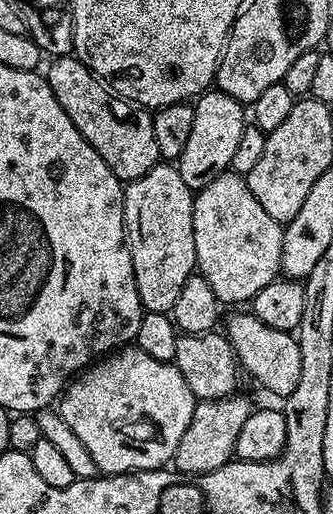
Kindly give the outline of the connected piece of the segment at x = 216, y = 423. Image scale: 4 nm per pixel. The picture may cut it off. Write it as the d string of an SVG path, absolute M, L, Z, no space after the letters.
M230 395L212 401L200 400L193 411L193 419L189 419L189 427L183 429L183 434L174 442L175 465L183 473L202 475L209 471L217 471L226 461L235 457L237 435L241 435L241 427L245 427L245 419L253 411L253 404L247 397Z

